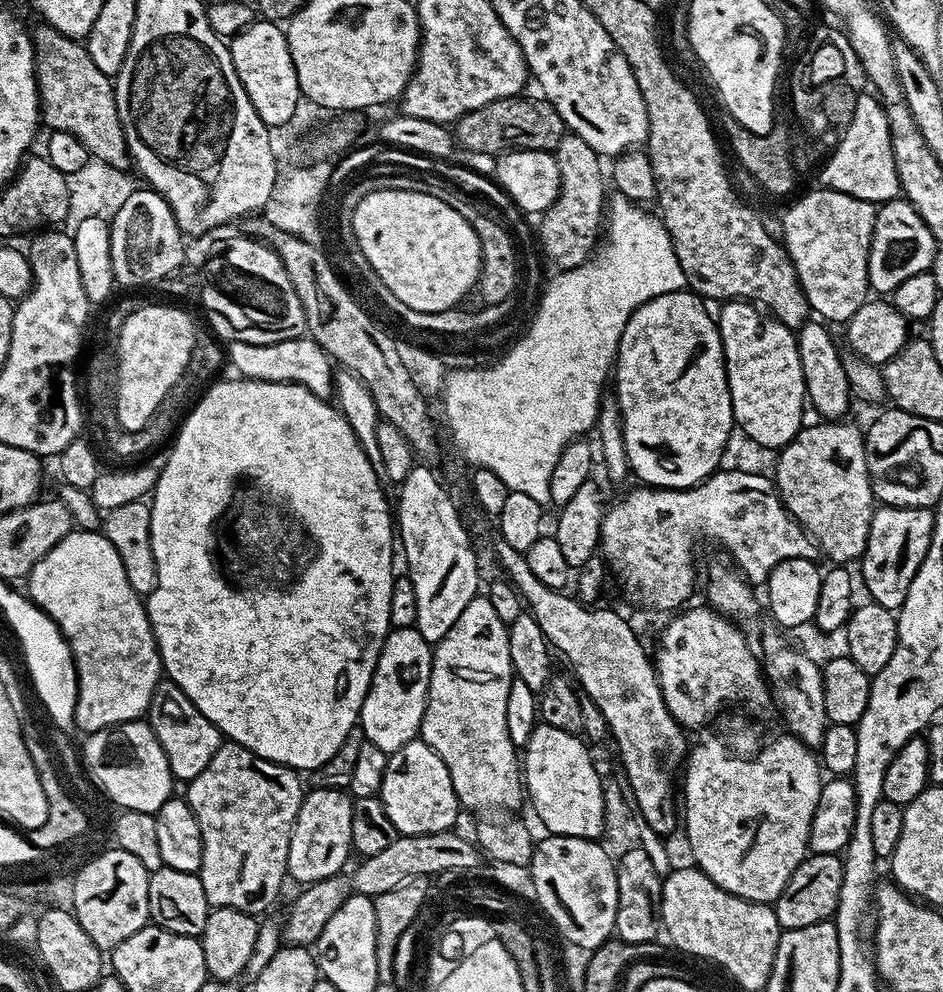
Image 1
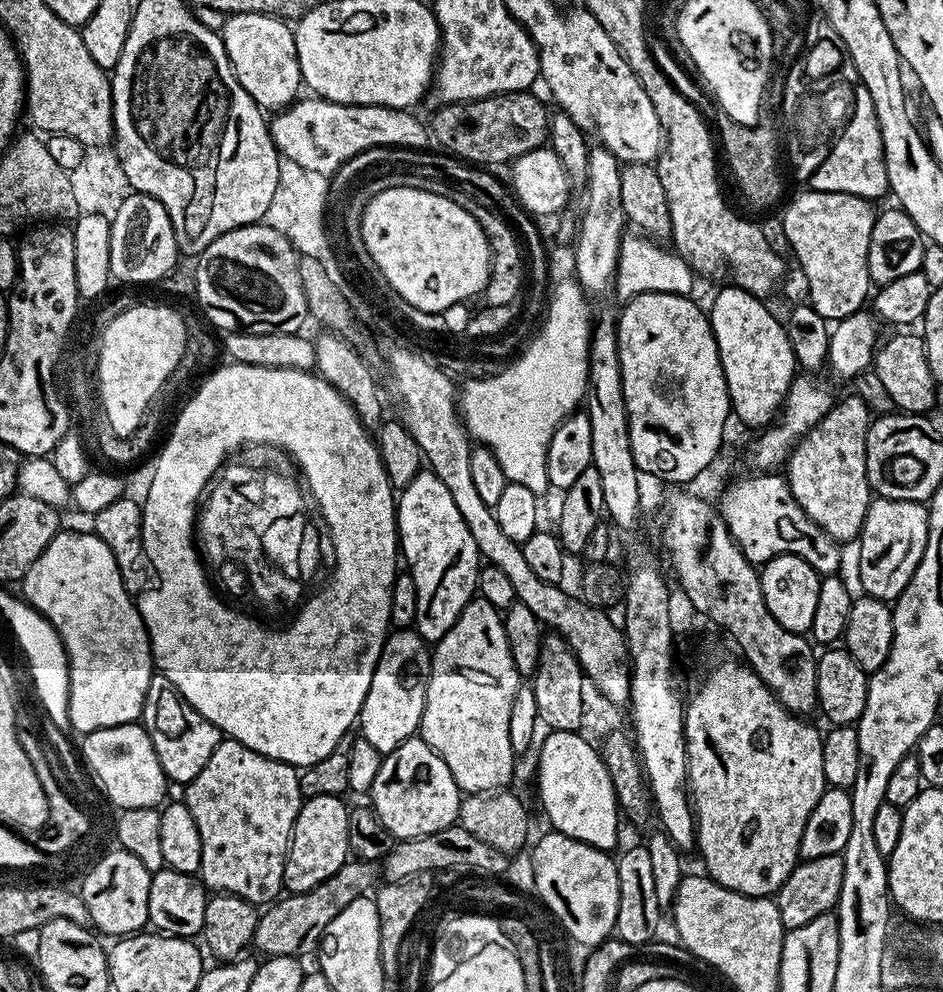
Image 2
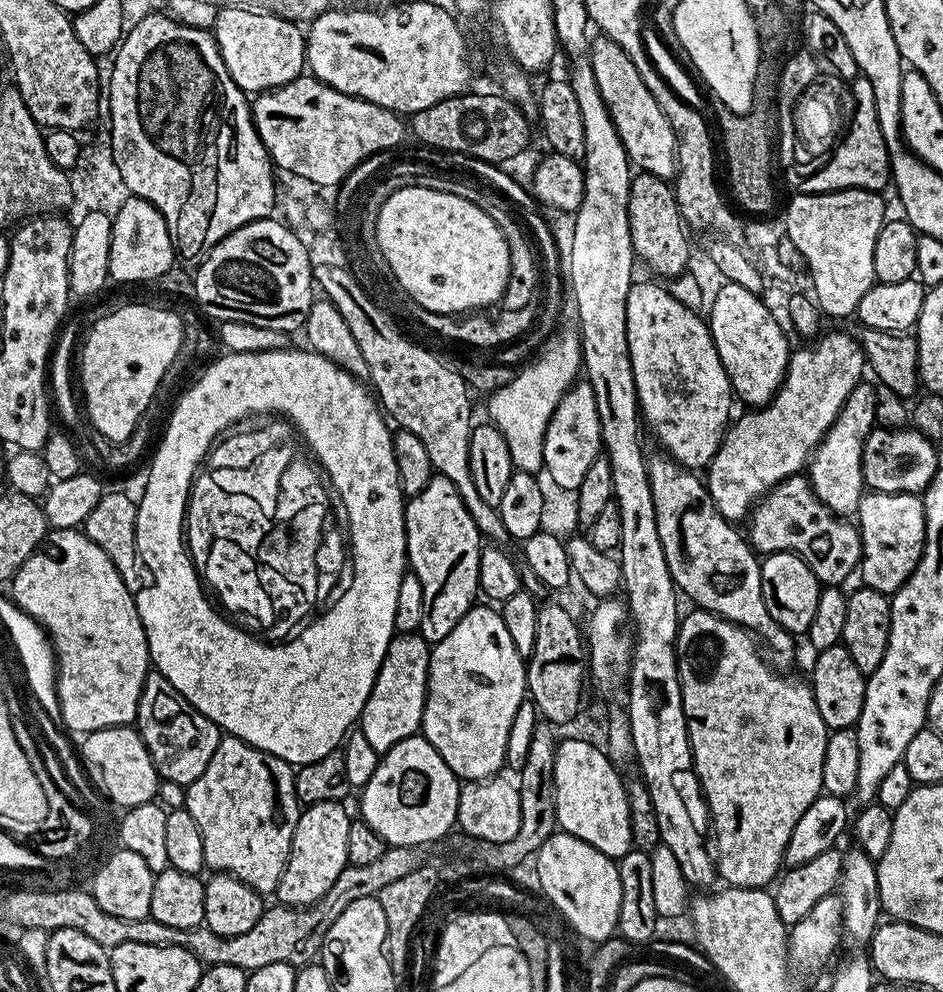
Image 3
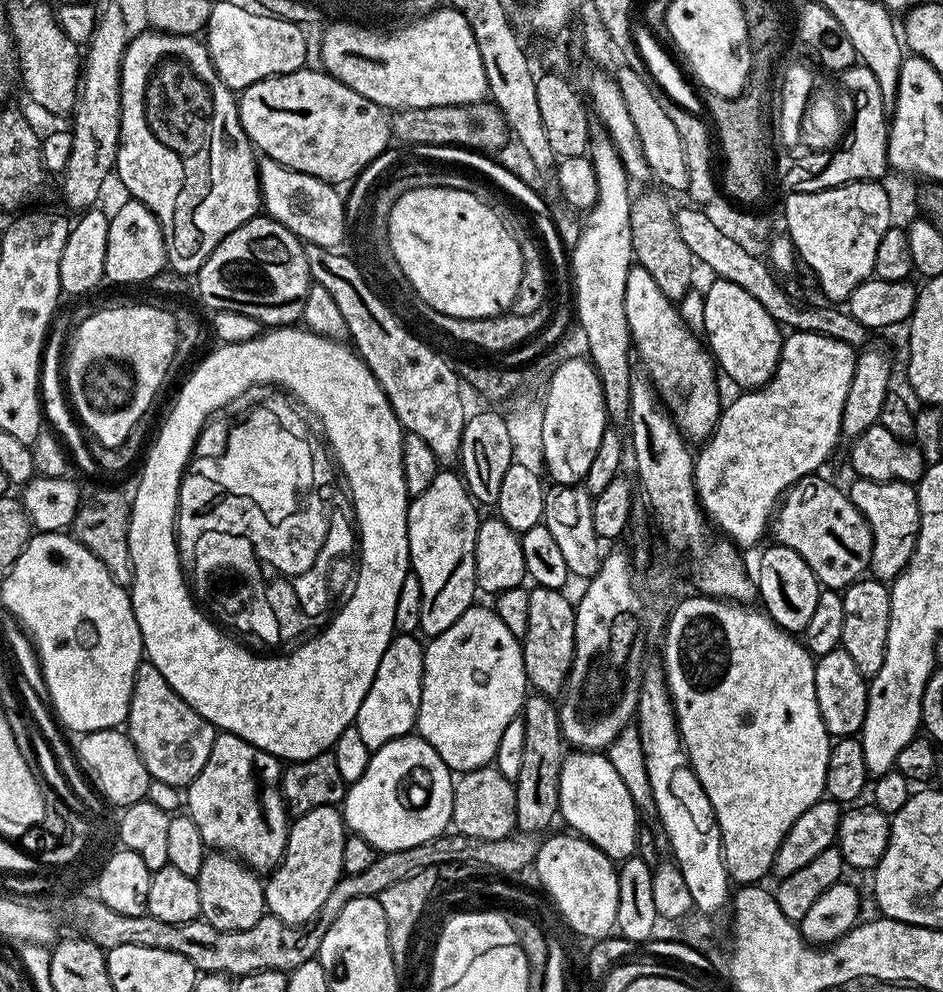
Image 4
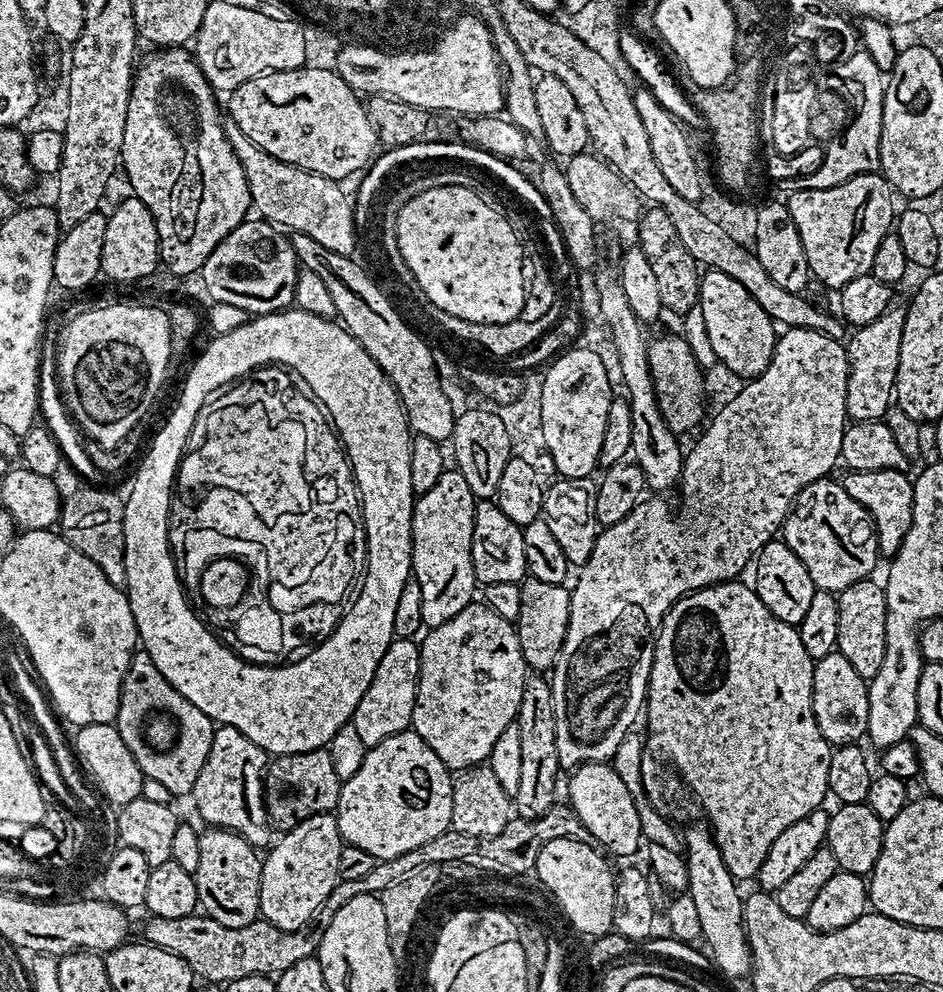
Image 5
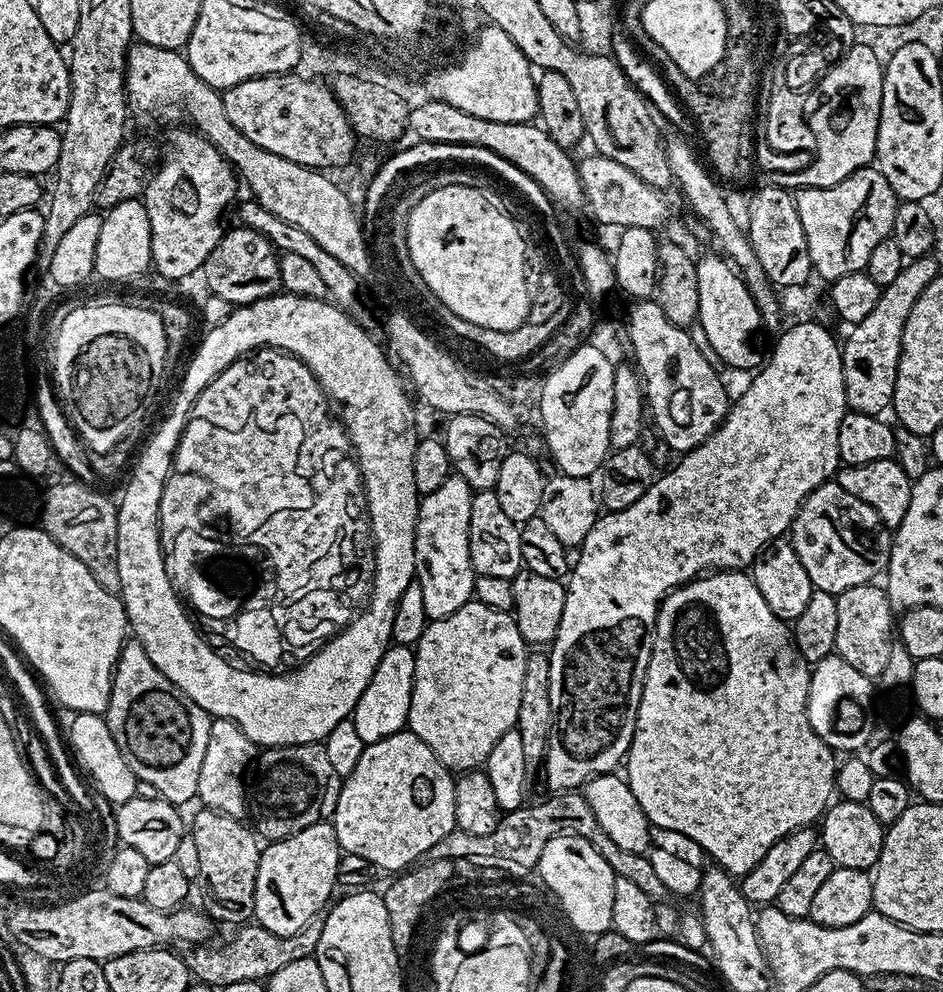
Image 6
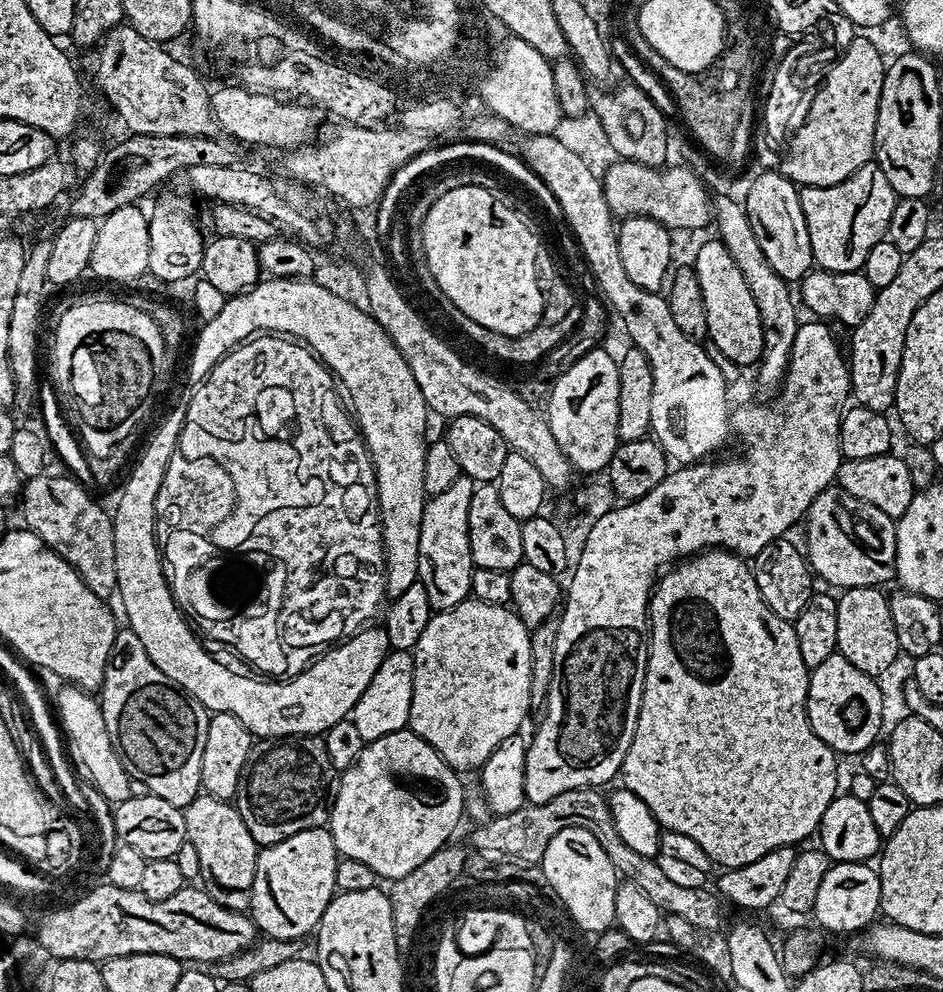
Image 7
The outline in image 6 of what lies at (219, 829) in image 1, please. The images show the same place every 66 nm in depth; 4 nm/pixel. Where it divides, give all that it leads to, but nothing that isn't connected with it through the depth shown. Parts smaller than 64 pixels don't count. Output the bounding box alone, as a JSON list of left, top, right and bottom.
[196,719,254,817]

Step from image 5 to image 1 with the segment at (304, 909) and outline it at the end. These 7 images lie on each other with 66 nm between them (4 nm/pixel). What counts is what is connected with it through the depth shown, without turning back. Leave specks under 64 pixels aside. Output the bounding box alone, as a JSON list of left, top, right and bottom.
[288,788,353,886]

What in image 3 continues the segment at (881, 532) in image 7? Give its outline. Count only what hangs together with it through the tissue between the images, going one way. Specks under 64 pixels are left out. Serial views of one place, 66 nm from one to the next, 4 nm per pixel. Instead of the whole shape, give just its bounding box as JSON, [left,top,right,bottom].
[746,475,860,586]

